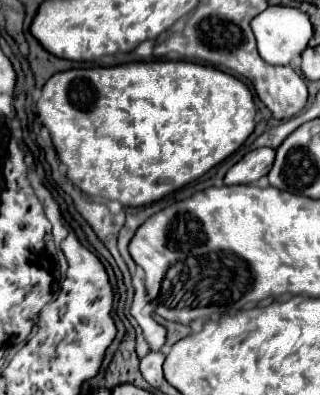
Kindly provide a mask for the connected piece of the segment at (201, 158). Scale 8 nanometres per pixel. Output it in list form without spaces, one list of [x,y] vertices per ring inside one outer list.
[[[139,61],[139,63],[125,63],[125,65],[115,65],[115,67],[91,67],[91,69],[69,69],[63,73],[55,73],[45,85],[43,93],[37,101],[37,113],[41,117],[43,127],[47,127],[53,147],[57,151],[59,161],[67,167],[67,179],[73,183],[75,189],[83,191],[83,195],[91,195],[91,199],[101,199],[101,201],[119,201],[125,207],[141,207],[147,203],[153,203],[179,187],[199,179],[203,173],[207,173],[211,167],[221,163],[225,157],[229,157],[233,151],[241,147],[241,143],[251,135],[255,129],[255,103],[253,95],[247,89],[245,83],[239,79],[191,61]]]

